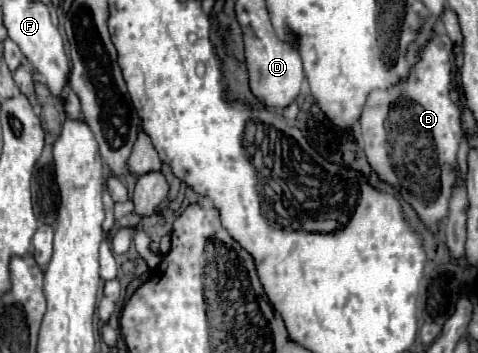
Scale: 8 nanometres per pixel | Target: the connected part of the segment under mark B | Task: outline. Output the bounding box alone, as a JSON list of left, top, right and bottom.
[358,35,462,231]

